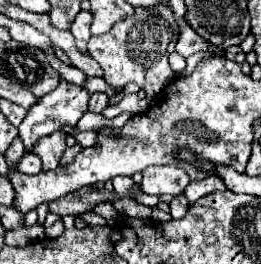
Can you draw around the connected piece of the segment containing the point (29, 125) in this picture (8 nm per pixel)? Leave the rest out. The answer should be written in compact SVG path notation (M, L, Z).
M62 82L62 88L54 90L52 98L44 98L38 110L28 110L18 128L26 152L32 150L32 144L38 138L48 136L66 124L76 126L84 112L88 112L88 100L90 94L86 88Z

